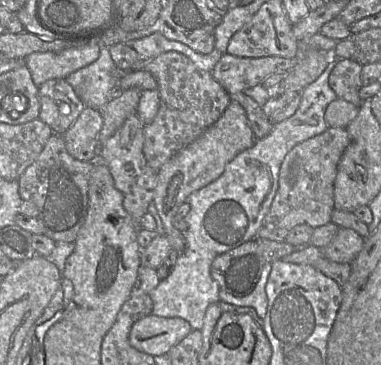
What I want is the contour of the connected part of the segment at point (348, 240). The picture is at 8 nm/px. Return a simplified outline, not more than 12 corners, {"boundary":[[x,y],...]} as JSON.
{"boundary":[[340,227],[324,248],[324,256],[337,263],[351,263],[365,238]]}

